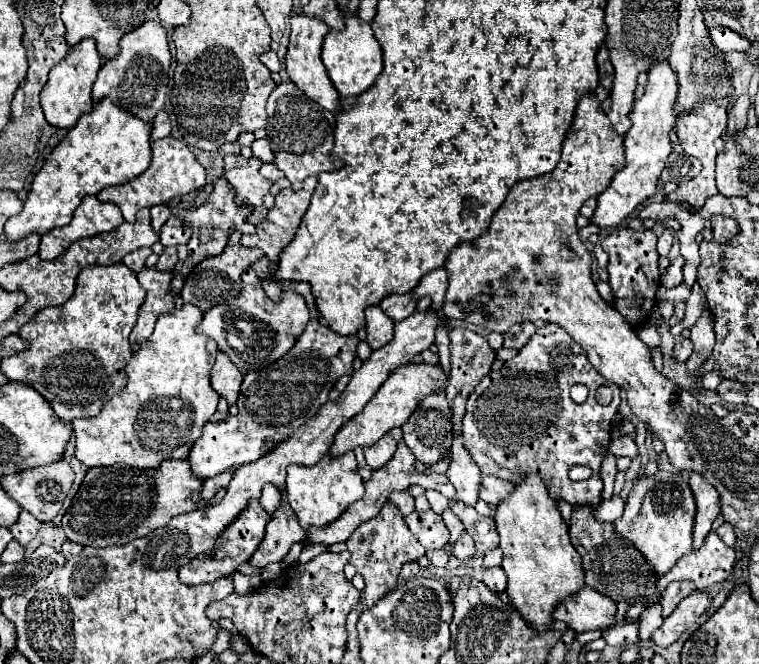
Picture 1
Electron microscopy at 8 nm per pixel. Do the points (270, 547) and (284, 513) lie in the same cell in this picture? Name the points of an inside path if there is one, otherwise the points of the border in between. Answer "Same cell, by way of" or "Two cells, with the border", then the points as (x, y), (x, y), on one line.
Same cell, by way of (270, 545)

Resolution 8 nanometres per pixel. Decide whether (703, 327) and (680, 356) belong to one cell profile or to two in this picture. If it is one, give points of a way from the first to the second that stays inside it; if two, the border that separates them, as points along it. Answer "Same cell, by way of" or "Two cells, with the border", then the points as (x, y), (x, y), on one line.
Two cells, with the border (684, 363), (689, 359), (689, 356), (691, 356), (694, 348), (690, 338)

